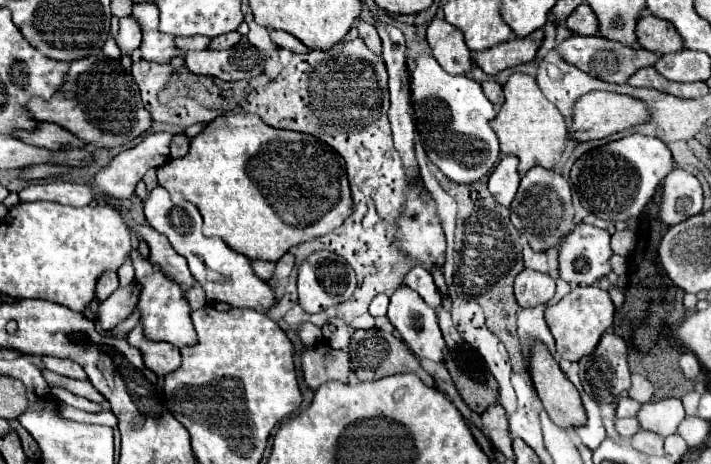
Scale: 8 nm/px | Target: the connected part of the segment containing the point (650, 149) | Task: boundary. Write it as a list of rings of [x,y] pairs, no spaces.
[[[630,134],[622,140],[604,144],[596,150],[580,156],[570,172],[570,180],[576,188],[580,204],[594,216],[618,222],[626,218],[638,218],[648,202],[654,198],[660,182],[674,170],[674,158],[670,148],[652,136]]]

